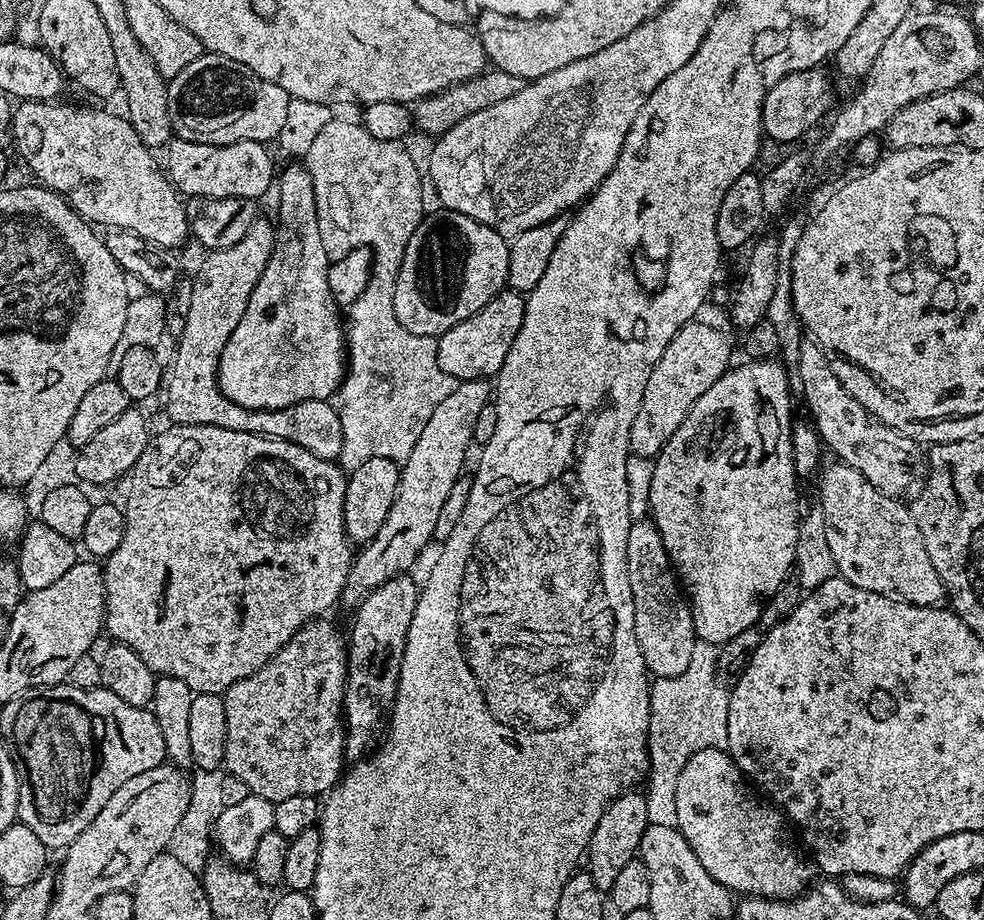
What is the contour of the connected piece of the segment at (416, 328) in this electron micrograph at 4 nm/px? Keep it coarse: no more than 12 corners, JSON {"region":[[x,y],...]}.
{"region":[[466,214],[425,215],[394,314],[439,338],[505,291],[509,241]]}

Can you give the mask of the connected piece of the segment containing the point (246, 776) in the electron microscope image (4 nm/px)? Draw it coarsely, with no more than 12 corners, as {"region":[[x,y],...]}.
{"region":[[303,624],[222,693],[223,767],[271,804],[339,784],[346,636]]}

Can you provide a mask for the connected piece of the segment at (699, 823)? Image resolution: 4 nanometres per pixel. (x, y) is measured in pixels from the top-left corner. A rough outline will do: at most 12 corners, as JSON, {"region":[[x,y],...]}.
{"region":[[725,749],[678,774],[676,829],[744,898],[793,900],[813,865]]}

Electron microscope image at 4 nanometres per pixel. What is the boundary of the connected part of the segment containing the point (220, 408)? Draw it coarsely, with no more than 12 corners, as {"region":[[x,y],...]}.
{"region":[[257,218],[192,280],[166,372],[172,424],[222,426],[339,461],[335,403],[230,402],[218,362],[275,244]]}

